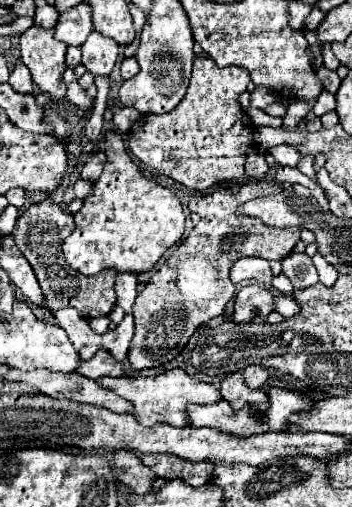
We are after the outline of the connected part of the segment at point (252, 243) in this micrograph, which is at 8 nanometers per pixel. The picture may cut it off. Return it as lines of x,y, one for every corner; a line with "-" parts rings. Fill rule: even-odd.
252,180
246,184
220,186
210,194
196,197
188,204
190,211
200,216
200,221
188,238
184,238
178,248
164,260
160,270
152,276
152,282
144,286
138,294
132,314
136,322
136,332
130,342
128,362
134,370
158,368
172,362
188,344
190,336
214,316
222,316
226,304
230,302
236,286
230,280
230,268
240,258
264,258
264,260
284,260
300,240
300,230
296,228
274,228
266,226
260,218
244,216
238,206
246,200
258,198
262,194
282,192
282,184

